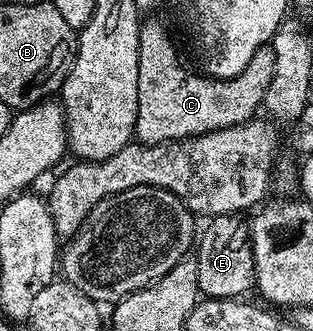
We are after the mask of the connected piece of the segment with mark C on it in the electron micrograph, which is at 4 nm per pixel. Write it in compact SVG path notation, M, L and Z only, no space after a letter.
M145 19L141 23L135 135L139 143L161 144L167 140L185 140L245 124L253 119L261 111L270 78L274 78L274 50L271 46L260 48L258 54L250 58L250 66L229 80L214 80L207 74L197 72L180 65L172 40L158 21Z

